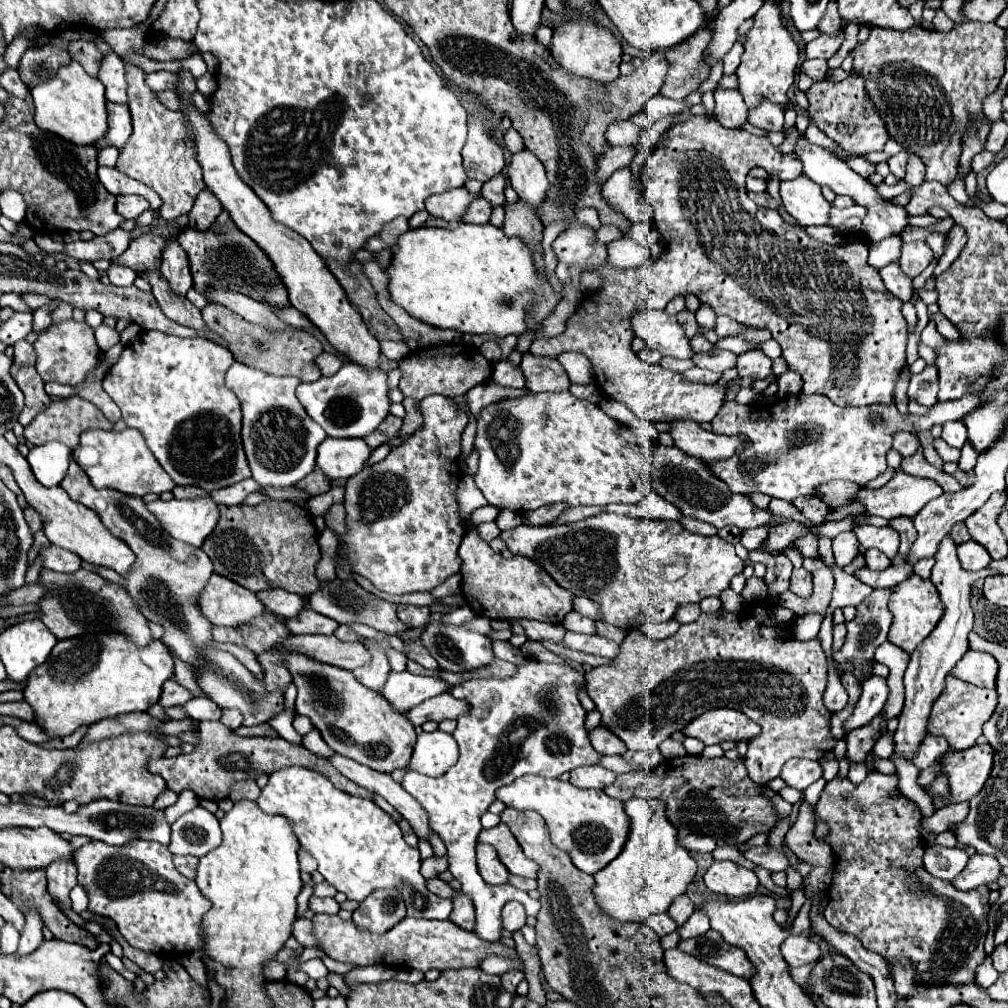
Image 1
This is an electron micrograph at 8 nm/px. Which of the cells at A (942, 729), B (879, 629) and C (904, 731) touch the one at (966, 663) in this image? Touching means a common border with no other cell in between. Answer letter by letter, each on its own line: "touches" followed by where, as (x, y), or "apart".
A: touches (971, 683)
B: apart
C: touches (958, 661)

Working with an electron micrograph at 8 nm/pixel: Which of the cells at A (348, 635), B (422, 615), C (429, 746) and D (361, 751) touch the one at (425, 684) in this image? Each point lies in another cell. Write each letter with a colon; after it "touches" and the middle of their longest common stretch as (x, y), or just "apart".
A: apart
B: apart
C: apart
D: touches (390, 703)

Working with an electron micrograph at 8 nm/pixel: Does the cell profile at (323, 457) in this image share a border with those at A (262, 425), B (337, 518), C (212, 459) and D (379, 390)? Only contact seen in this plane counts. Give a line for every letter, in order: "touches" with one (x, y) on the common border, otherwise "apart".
A: touches (317, 450)
B: apart
C: apart
D: touches (344, 438)

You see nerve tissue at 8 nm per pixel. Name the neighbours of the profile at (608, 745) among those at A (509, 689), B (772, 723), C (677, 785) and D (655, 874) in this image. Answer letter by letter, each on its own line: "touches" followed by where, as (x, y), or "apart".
A: touches (592, 746)
B: touches (615, 735)
C: apart
D: apart

